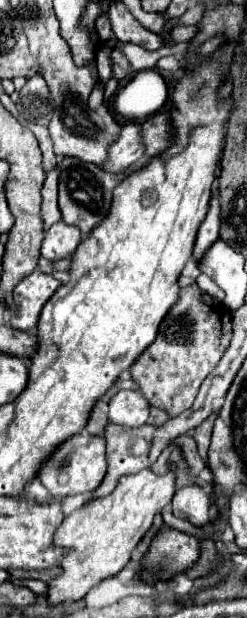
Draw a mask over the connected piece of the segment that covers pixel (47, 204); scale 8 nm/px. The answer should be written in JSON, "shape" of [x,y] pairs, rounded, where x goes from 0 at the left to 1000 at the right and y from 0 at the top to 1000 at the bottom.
{"shape":[[[206,273],[190,280],[190,290],[182,290],[182,299],[174,299],[174,332],[166,332],[166,348],[174,348],[174,358],[182,358],[182,371],[206,367],[215,361],[247,358],[247,341],[239,341],[239,332],[231,332],[231,296],[239,296],[239,273]]]}

